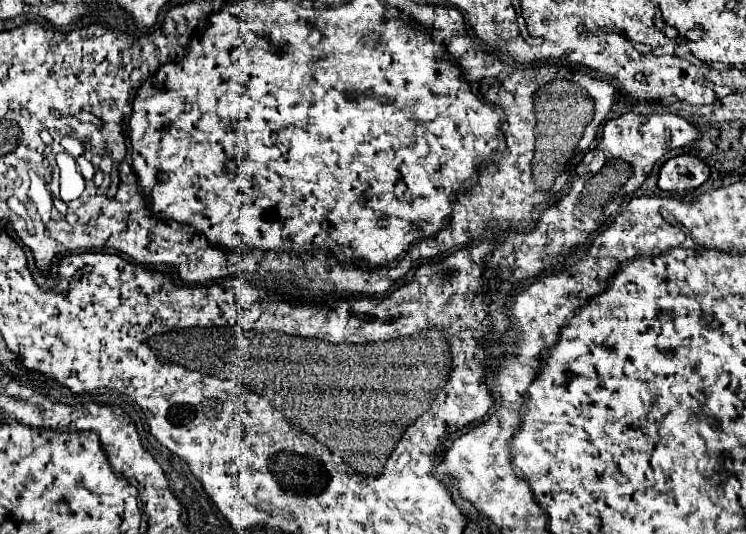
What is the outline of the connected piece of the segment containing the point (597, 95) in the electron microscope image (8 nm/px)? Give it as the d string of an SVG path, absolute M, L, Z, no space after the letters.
M579 72L569 73L567 78L577 82L595 101L593 119L595 119L595 125L600 125L615 102L616 90L613 85Z

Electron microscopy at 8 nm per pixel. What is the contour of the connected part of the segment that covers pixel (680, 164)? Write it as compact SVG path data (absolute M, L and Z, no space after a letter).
M679 155L669 159L659 173L659 187L671 193L695 191L709 179L709 167L693 155Z

